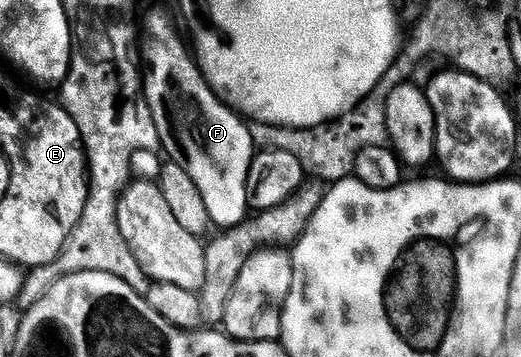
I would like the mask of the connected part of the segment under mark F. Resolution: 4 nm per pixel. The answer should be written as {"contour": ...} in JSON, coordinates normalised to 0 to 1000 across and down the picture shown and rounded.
{"contour":[[[305,48],[290,70],[290,106],[278,126],[278,213],[274,218],[274,263],[282,272],[286,311],[294,322],[294,345],[301,345],[305,370],[301,395],[322,429],[334,459],[349,462],[351,482],[378,524],[393,574],[393,608],[422,644],[434,647],[461,630],[478,605],[474,571],[474,504],[482,448],[493,426],[476,342],[451,308],[430,294],[420,269],[407,255],[401,232],[390,218],[380,179],[365,146],[344,129],[344,104],[328,84],[317,50]]]}

